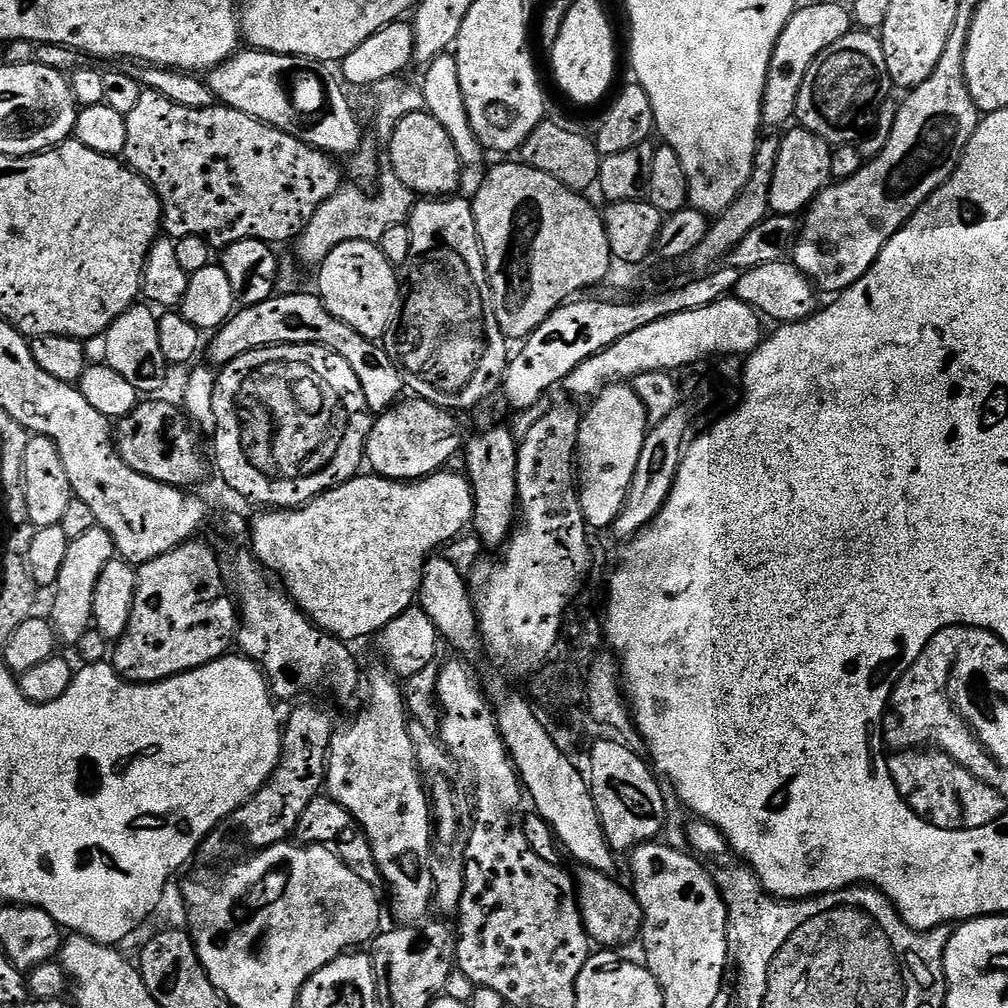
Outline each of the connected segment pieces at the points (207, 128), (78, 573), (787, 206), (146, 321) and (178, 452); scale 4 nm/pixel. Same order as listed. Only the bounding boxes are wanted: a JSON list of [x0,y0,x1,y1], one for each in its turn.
[[123,90,342,246],[50,527,117,644],[770,126,833,216],[102,306,170,394],[114,398,210,490]]

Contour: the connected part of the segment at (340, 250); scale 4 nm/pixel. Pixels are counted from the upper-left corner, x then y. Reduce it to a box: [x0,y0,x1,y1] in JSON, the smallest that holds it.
[318,242,400,341]

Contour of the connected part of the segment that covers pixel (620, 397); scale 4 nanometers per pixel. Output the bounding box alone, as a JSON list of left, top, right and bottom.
[576,383,650,529]

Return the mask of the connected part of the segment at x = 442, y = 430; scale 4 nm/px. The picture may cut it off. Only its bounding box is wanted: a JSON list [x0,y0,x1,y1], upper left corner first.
[366,398,462,482]

